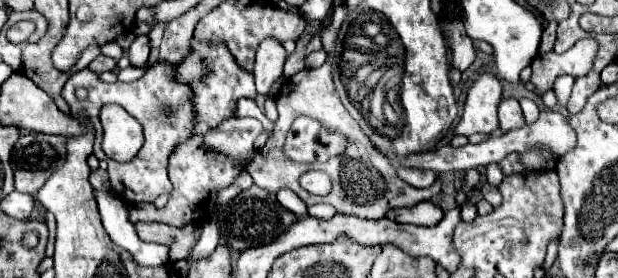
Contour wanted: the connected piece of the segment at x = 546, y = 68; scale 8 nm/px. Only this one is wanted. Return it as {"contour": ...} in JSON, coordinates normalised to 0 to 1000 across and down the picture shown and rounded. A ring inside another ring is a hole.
{"contour":[[[940,144],[934,151],[924,180],[901,194],[901,187],[885,187],[885,194],[872,194],[859,245],[859,295],[869,309],[869,338],[879,338],[885,324],[895,317],[898,288],[908,266],[921,266],[927,281],[947,273],[956,237],[960,237],[960,209],[966,194],[966,151],[963,144]]]}

